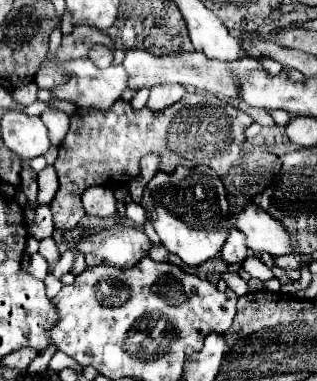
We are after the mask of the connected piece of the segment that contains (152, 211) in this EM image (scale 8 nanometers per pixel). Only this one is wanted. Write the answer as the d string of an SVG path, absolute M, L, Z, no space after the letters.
M207 165L193 169L179 167L173 173L157 171L147 183L141 203L147 211L147 219L157 231L163 247L179 255L185 265L197 267L207 259L219 255L229 233L229 201L221 177Z

